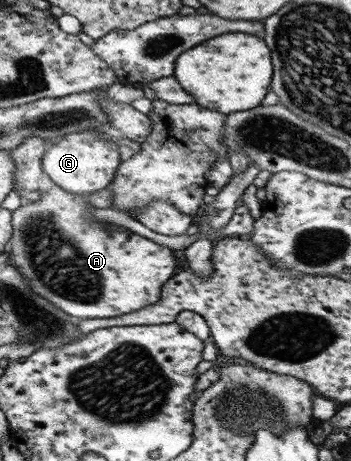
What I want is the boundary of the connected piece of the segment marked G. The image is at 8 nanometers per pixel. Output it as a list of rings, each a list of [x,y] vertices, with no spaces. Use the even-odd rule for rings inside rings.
[[[84,129],[66,133],[48,142],[47,149],[40,159],[40,168],[51,181],[71,194],[89,195],[107,188],[120,164],[118,145],[101,138],[97,129]]]

